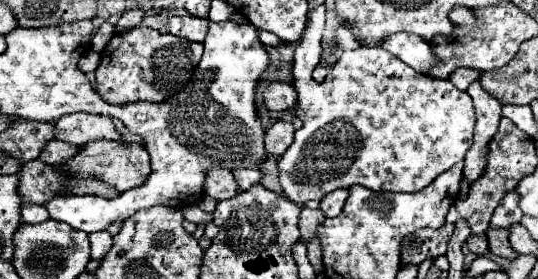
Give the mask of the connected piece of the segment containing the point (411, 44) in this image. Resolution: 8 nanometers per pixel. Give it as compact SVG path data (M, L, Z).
M391 34L389 38L385 38L385 44L381 44L381 48L385 48L421 74L429 72L441 62L435 56L433 48L415 34Z

